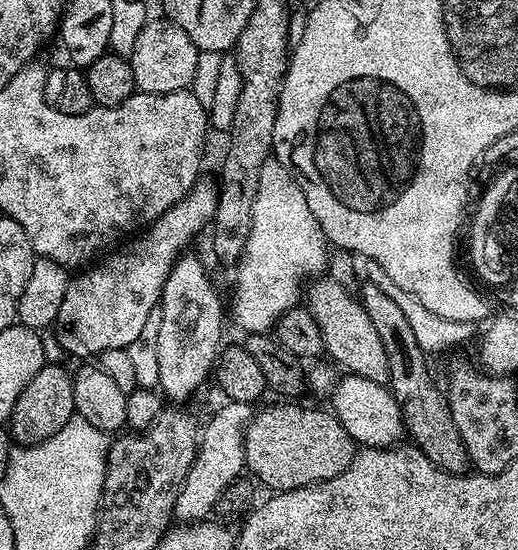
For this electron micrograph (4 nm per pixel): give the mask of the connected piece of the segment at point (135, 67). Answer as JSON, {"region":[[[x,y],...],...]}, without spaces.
{"region":[[[163,18],[146,21],[142,34],[135,41],[135,50],[129,58],[134,86],[142,93],[159,94],[182,92],[196,78],[199,51],[179,26]]]}

